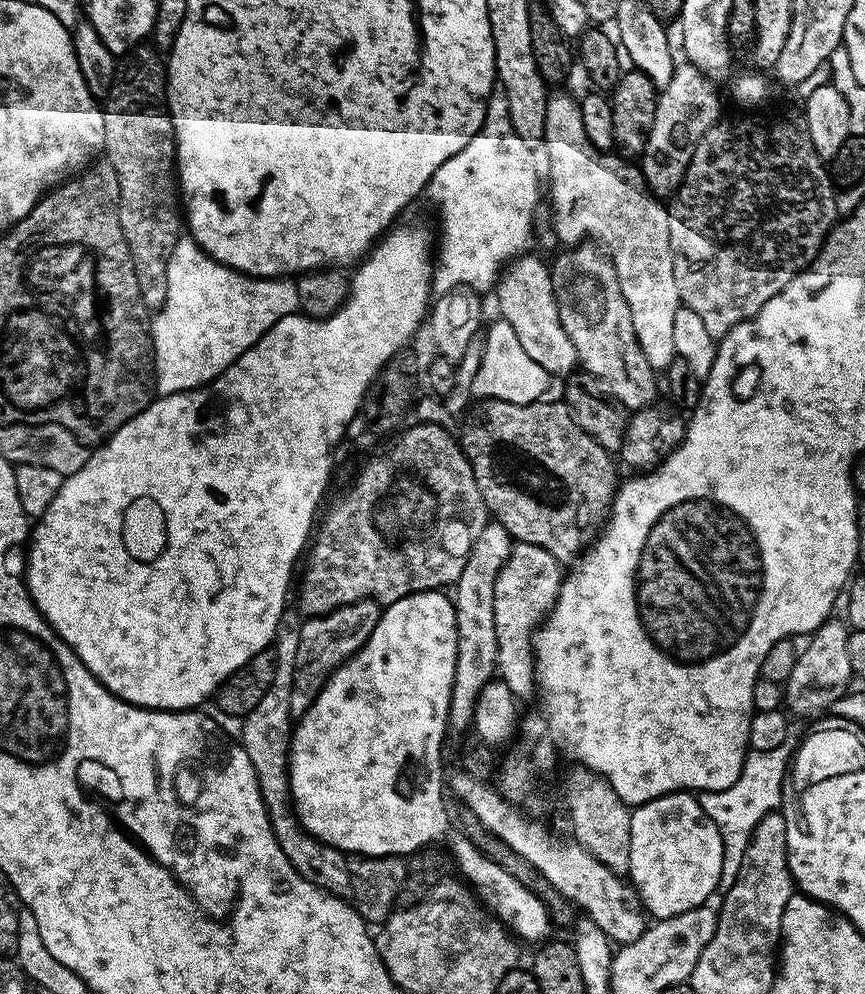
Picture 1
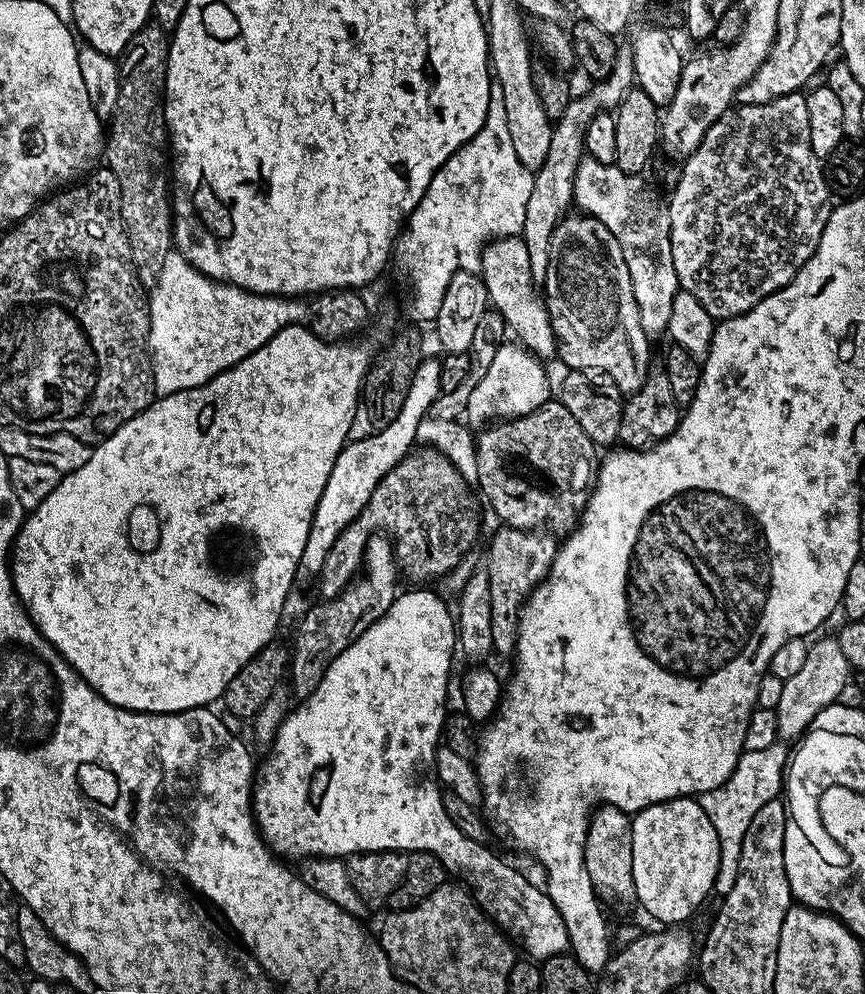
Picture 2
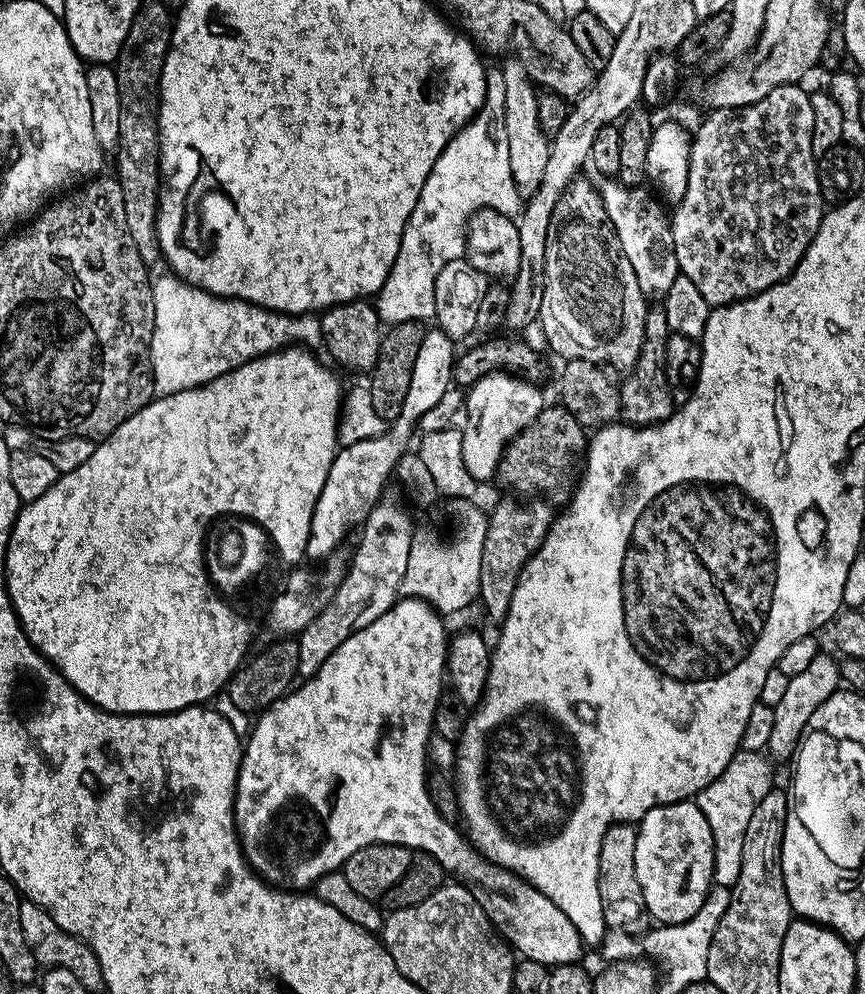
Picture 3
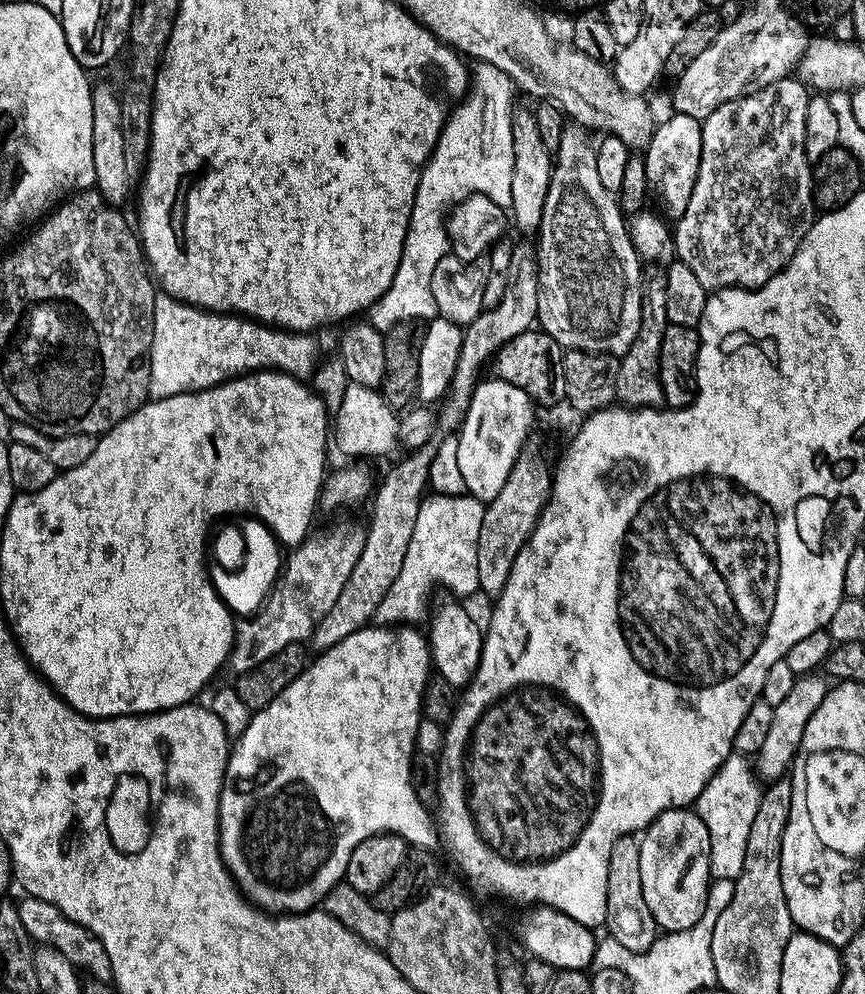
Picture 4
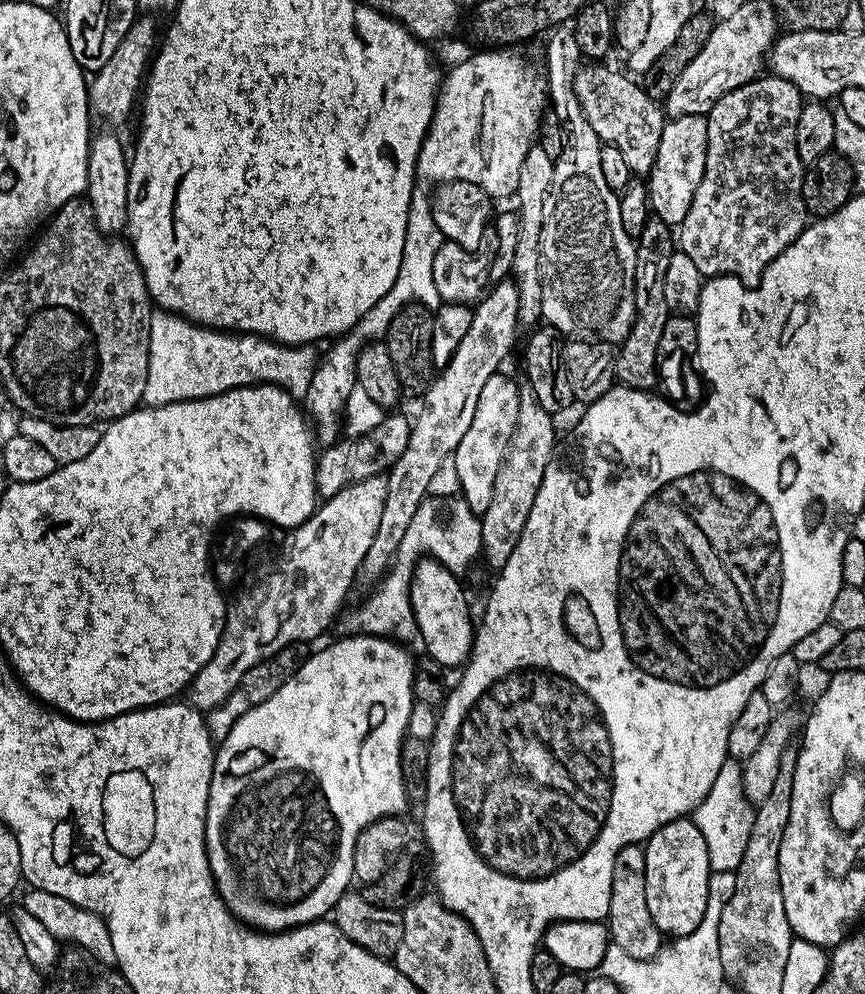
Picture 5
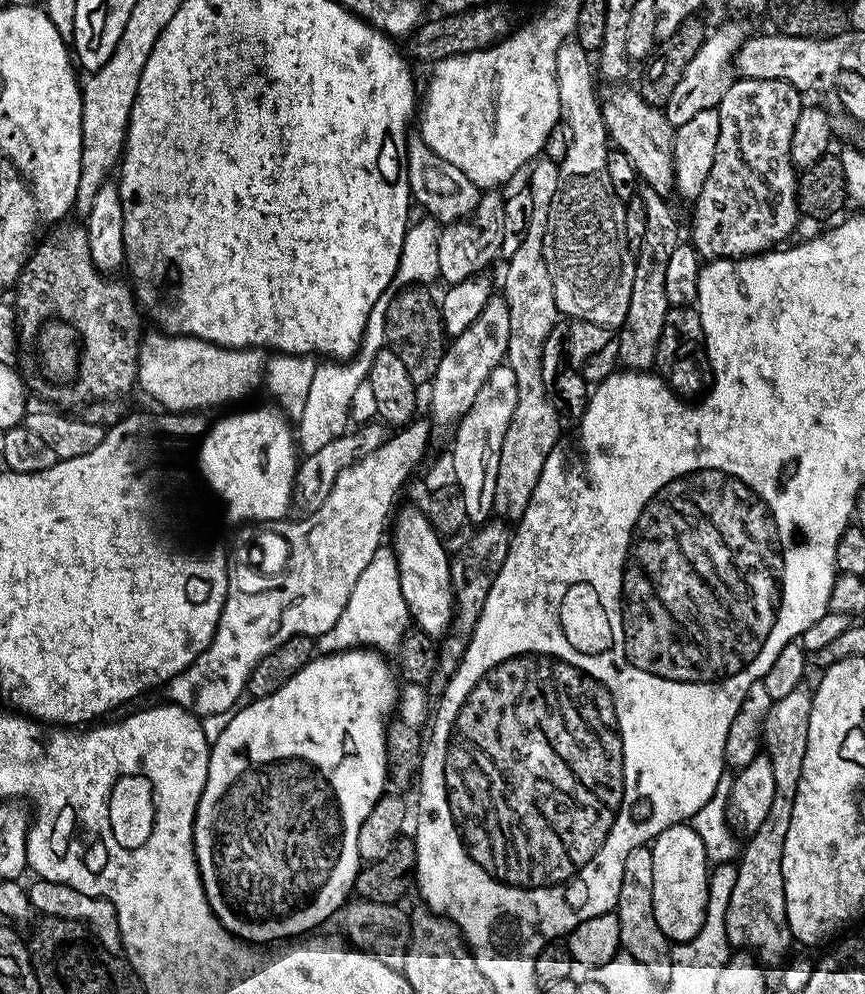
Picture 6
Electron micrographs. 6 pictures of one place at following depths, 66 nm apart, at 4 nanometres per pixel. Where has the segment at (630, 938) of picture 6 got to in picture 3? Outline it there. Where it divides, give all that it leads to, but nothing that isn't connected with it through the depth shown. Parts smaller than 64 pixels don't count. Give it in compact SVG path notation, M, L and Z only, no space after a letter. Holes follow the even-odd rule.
M632 822L622 824L612 824L606 830L602 838L602 850L598 858L598 894L602 898L602 910L604 911L605 929L616 932L625 932L628 936L636 936L639 932L644 932L650 925L648 907L642 898L642 886L638 886L638 878L634 870L634 846L638 846L637 825Z

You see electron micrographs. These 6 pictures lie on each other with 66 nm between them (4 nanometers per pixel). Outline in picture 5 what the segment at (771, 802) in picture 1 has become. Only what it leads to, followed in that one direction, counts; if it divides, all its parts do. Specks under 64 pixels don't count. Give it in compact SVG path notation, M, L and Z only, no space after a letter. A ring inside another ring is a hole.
M725 770L714 778L714 786L710 786L710 794L691 813L691 820L702 830L702 838L706 838L708 866L712 872L735 872L742 862L742 854L746 854L746 842L750 842L750 830L754 830L756 808L753 801L746 798L742 786L742 774L739 770Z

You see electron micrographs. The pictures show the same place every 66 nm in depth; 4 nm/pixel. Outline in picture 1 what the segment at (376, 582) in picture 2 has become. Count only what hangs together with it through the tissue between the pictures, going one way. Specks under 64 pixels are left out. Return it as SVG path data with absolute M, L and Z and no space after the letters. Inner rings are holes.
M369 598L327 612L325 616L309 616L301 623L294 682L290 690L290 710L293 717L299 718L308 711L333 672L366 643L370 634L374 634L374 626L378 626L381 611L381 605Z

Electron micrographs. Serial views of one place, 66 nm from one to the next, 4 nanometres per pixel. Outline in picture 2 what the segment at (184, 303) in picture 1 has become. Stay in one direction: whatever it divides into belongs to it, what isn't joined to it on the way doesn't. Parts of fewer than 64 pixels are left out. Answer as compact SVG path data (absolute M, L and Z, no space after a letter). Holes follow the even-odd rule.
M173 250L163 263L156 288L151 289L148 301L150 314L150 334L148 346L152 354L152 377L156 391L160 396L173 396L175 392L185 392L191 388L210 382L218 374L234 367L242 358L254 354L274 334L286 326L304 324L309 319L310 308L303 299L290 296L263 296L257 292L247 292L245 288L236 288L227 282L217 282L202 275L186 258Z

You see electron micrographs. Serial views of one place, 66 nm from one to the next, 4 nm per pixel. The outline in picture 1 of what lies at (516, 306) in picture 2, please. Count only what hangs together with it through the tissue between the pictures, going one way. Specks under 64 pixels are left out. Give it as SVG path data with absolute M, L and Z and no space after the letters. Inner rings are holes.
M533 254L517 257L497 280L494 297L498 302L499 315L514 329L522 350L538 363L549 375L571 375L579 365L577 350L569 335L562 330L558 306L554 298L551 269Z

